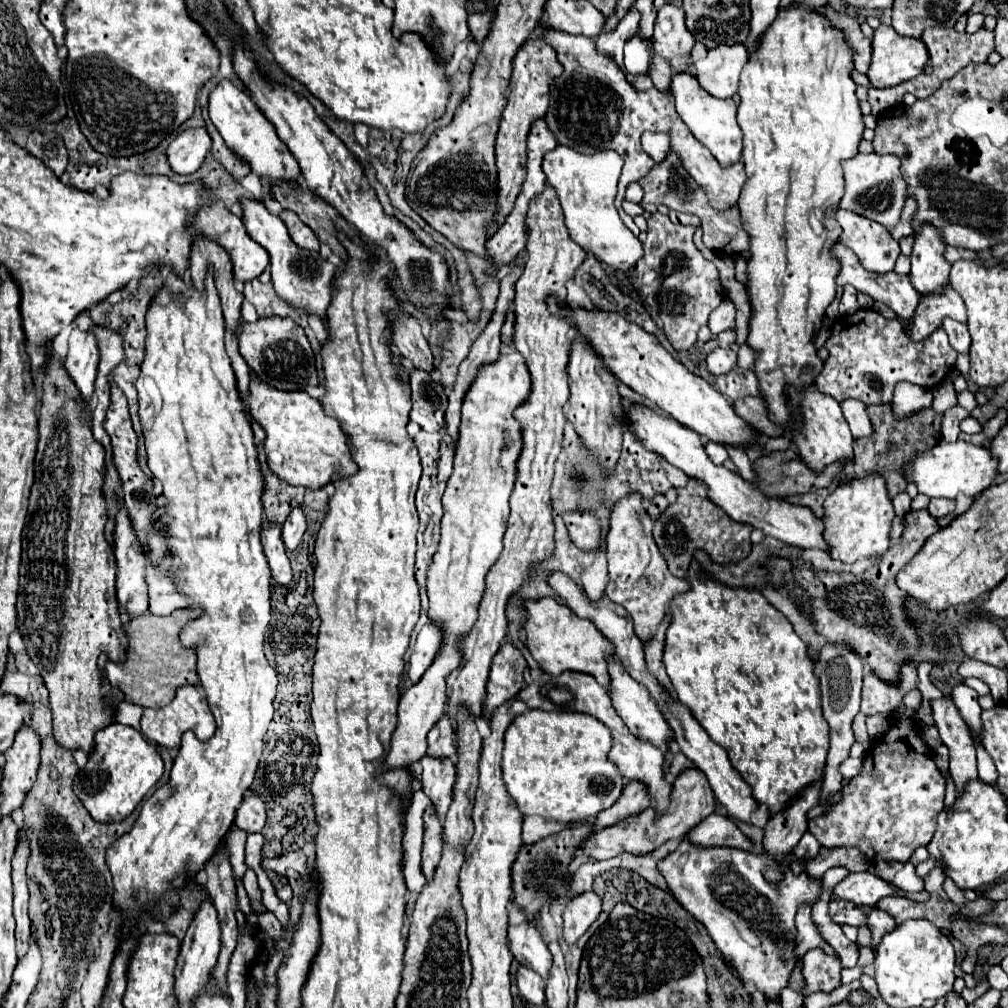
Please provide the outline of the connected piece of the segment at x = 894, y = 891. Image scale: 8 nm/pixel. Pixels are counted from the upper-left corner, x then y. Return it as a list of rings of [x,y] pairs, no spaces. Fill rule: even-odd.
[[[852,872],[842,882],[832,888],[832,896],[854,902],[856,906],[876,906],[876,902],[884,896],[899,896],[913,901],[924,902],[929,894],[922,890],[918,893],[909,893],[890,886],[886,880],[872,872]]]

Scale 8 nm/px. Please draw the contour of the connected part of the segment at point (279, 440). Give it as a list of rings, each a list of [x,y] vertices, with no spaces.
[[[252,376],[250,392],[252,416],[266,430],[264,450],[268,468],[282,482],[304,486],[310,490],[320,490],[332,482],[332,476],[350,478],[358,470],[346,446],[346,436],[342,434],[338,422],[322,410],[322,402],[308,396],[306,392],[276,390],[262,380],[258,382],[256,376]]]

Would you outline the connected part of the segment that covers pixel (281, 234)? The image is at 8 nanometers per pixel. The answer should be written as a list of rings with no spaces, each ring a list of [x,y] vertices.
[[[244,200],[242,206],[244,206],[244,220],[246,220],[246,230],[250,238],[258,242],[270,254],[272,286],[278,298],[288,302],[292,308],[310,312],[326,322],[326,306],[330,306],[332,302],[336,266],[324,260],[318,252],[310,252],[310,250],[296,246],[292,238],[288,236],[284,222],[278,216],[272,216],[260,200]]]

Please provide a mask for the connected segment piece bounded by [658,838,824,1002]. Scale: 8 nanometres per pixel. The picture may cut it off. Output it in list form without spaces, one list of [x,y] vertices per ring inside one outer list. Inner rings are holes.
[[[682,838],[680,846],[670,852],[666,858],[658,862],[660,874],[666,878],[666,884],[674,898],[696,918],[700,920],[712,940],[716,942],[726,966],[730,972],[738,976],[742,984],[754,984],[766,1000],[778,1000],[780,992],[790,986],[790,976],[794,966],[800,962],[800,958],[792,952],[796,952],[796,912],[800,906],[814,906],[820,896],[824,882],[822,878],[814,878],[806,872],[794,874],[786,862],[778,862],[774,858],[768,858],[766,854],[752,854],[738,848],[704,848],[698,844],[692,844],[690,840]],[[766,866],[780,866],[782,868],[782,880],[768,882],[764,876]]]

